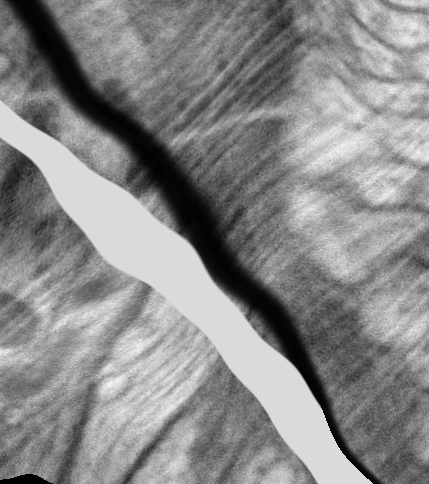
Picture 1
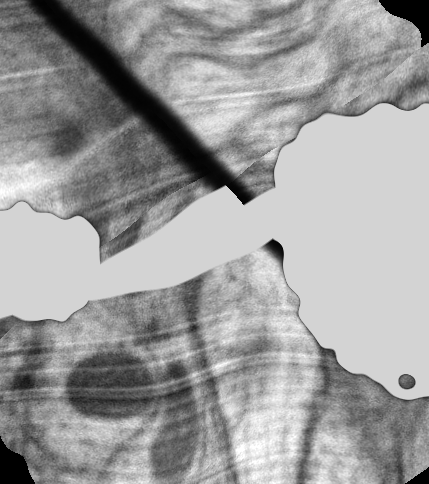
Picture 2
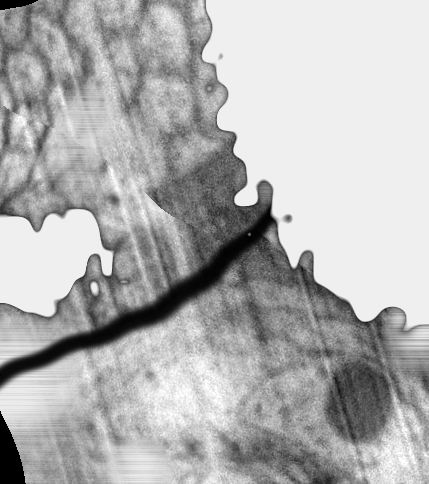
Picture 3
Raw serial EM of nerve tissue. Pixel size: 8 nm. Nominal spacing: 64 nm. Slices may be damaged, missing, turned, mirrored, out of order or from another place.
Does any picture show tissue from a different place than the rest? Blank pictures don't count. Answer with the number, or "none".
none

